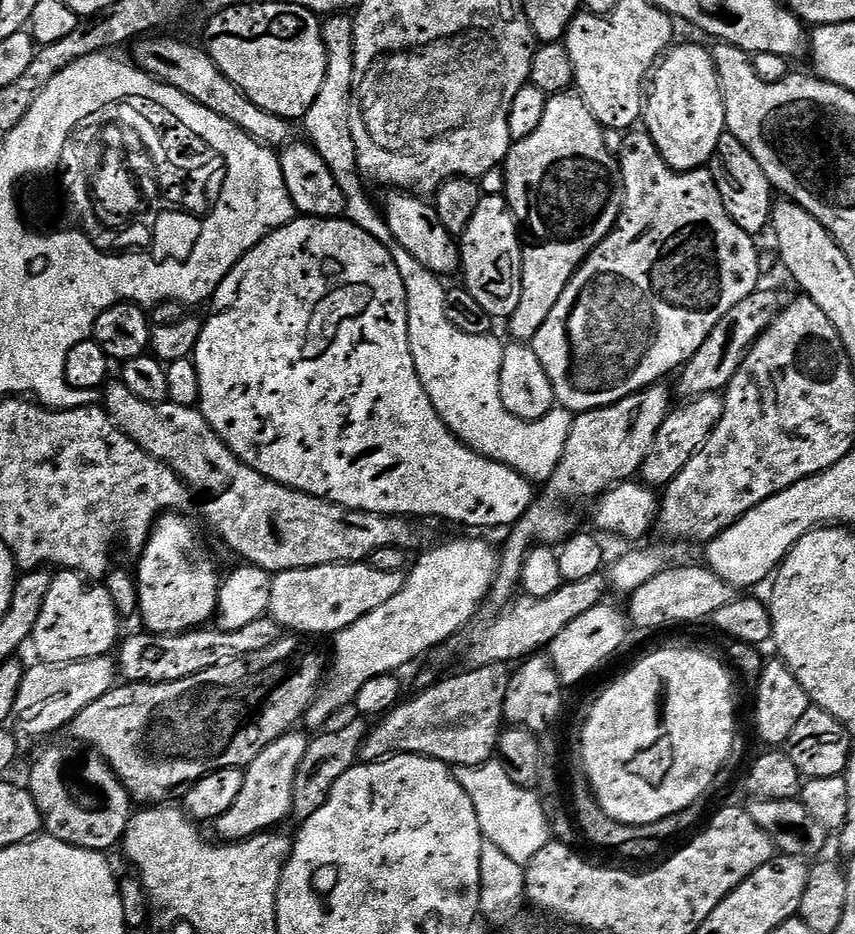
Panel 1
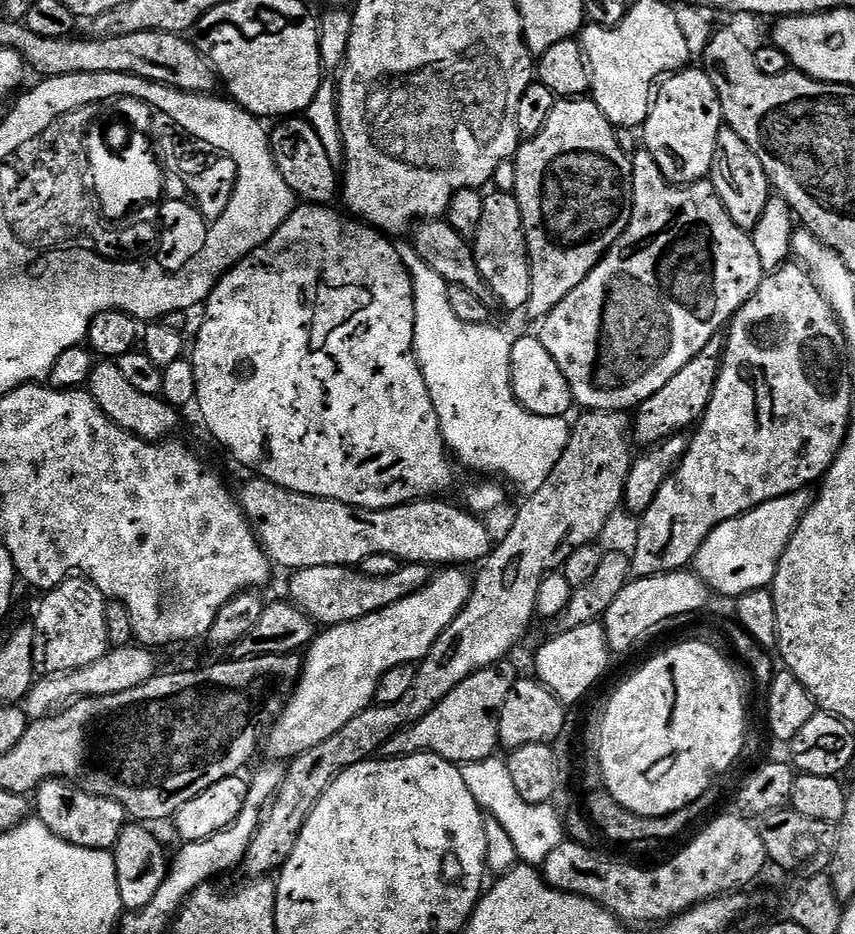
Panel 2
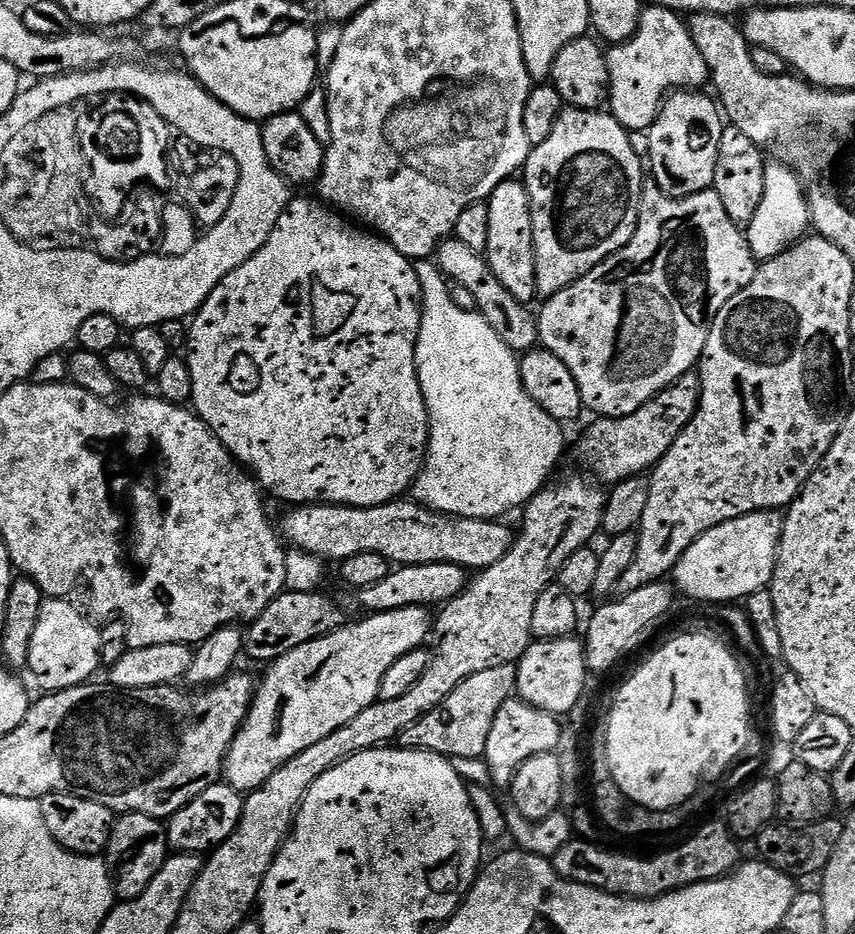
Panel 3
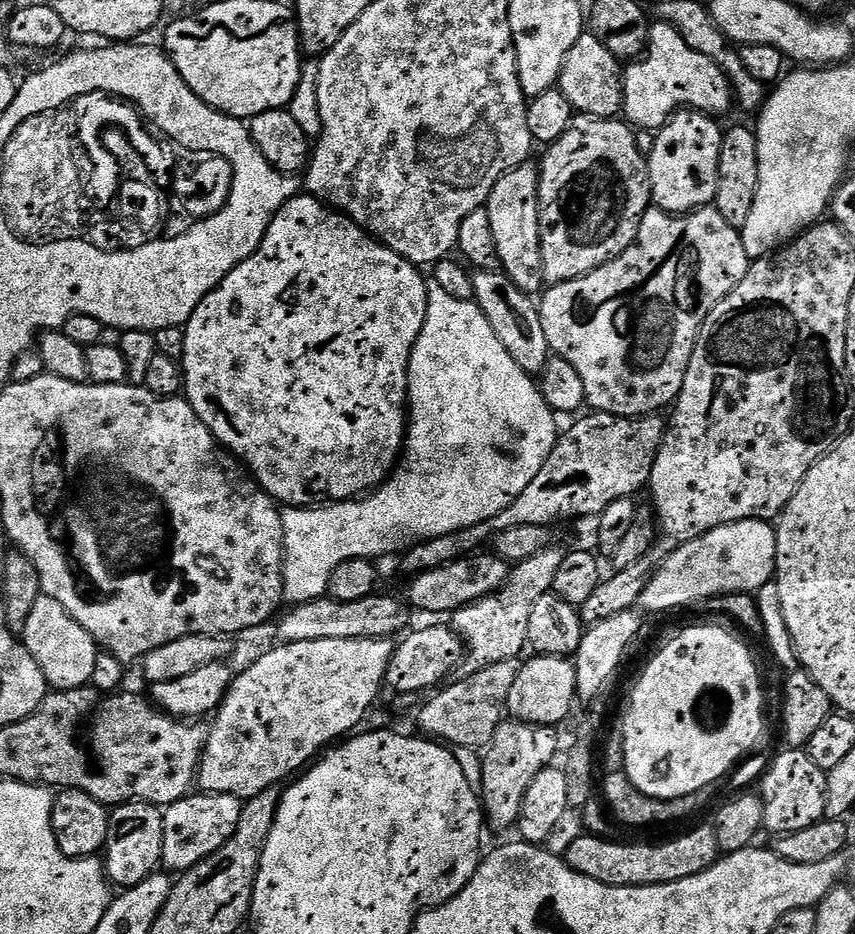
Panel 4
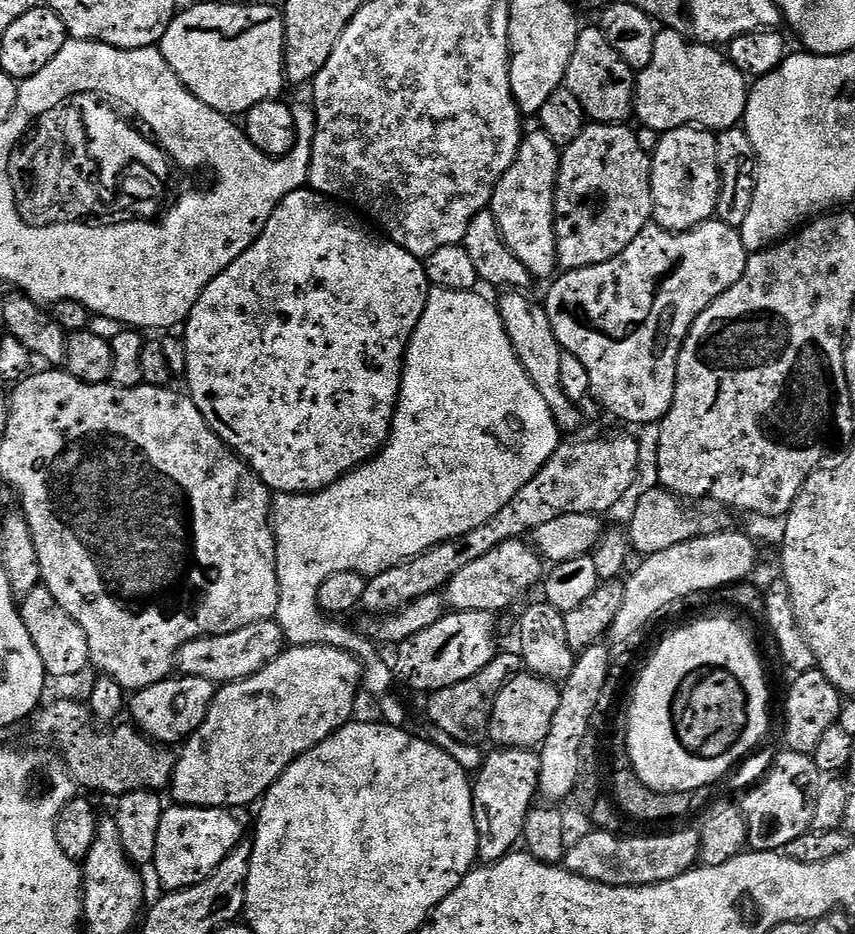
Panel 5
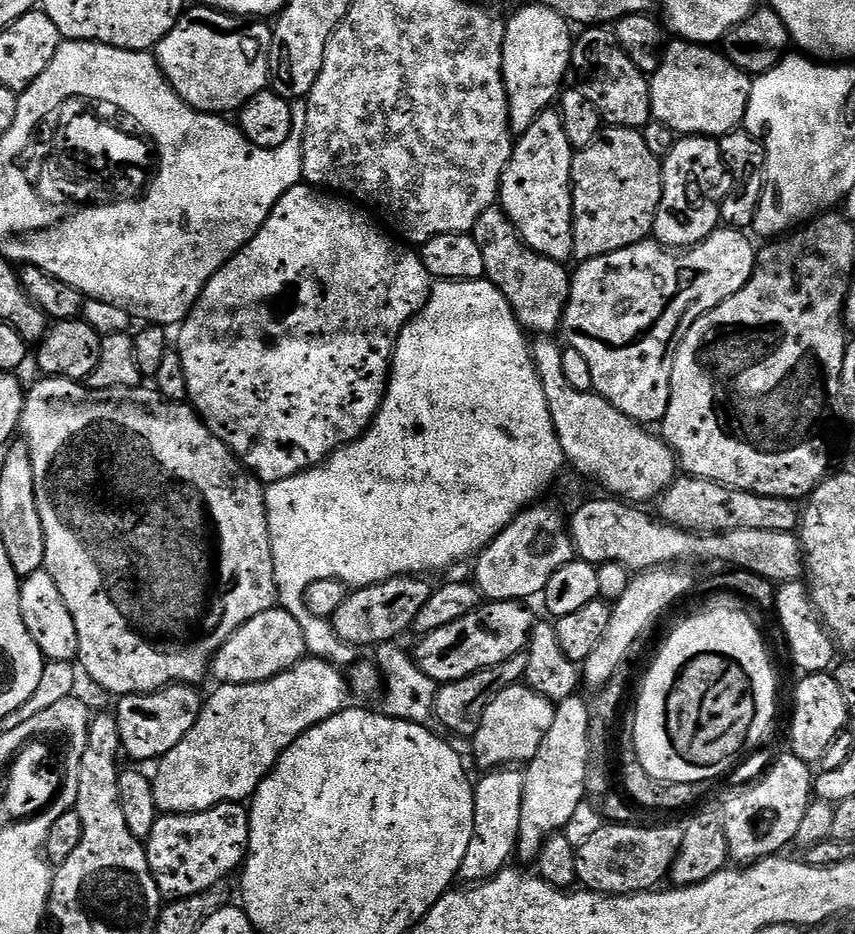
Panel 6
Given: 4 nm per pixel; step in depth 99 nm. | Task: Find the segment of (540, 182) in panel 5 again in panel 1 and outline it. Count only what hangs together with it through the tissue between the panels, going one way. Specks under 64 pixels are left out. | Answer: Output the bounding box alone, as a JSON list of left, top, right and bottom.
[459,195,522,318]

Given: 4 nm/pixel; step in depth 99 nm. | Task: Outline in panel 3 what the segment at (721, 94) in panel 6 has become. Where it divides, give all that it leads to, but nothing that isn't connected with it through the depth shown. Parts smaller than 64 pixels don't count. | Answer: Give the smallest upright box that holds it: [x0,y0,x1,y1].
[606,7,710,132]

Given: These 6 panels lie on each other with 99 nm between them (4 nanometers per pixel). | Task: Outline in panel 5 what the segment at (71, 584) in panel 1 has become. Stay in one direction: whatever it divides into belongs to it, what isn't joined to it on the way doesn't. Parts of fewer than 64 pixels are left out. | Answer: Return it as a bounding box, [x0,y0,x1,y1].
[19,587,90,680]

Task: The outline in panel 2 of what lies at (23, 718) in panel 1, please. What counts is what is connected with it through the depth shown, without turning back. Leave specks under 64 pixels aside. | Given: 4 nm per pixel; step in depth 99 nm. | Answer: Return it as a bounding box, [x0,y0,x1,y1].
[22,646,157,721]

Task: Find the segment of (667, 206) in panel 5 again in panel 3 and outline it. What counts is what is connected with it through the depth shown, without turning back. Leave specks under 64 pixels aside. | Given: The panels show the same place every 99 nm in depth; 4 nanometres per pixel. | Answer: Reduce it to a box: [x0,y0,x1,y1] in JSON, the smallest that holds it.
[646,90,726,198]

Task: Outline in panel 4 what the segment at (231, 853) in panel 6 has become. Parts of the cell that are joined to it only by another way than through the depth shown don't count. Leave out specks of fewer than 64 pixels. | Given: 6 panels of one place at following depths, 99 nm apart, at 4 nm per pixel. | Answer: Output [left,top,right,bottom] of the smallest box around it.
[162,792,244,874]

